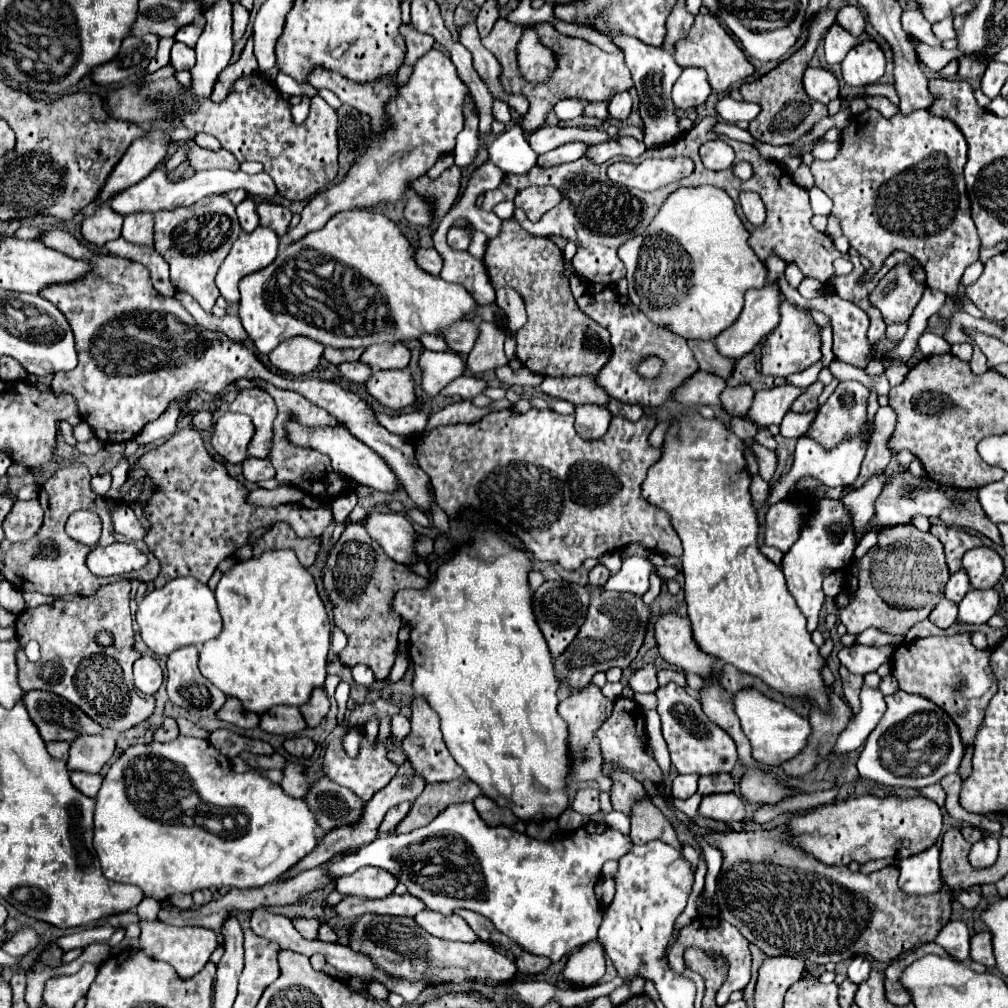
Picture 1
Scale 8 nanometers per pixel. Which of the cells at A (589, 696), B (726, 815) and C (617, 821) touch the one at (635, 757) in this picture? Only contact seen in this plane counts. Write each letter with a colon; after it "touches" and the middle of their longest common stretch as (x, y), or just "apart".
A: touches (597, 732)
B: apart
C: apart

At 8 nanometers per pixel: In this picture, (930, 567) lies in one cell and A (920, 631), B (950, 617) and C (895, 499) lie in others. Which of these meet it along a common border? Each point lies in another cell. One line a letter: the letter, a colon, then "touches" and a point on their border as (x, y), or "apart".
A: touches (915, 624)
B: touches (935, 606)
C: touches (895, 525)

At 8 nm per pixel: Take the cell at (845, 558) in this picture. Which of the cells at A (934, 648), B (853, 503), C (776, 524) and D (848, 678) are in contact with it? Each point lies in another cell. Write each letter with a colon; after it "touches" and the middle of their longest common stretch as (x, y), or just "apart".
A: apart
B: touches (850, 517)
C: touches (797, 538)
D: apart

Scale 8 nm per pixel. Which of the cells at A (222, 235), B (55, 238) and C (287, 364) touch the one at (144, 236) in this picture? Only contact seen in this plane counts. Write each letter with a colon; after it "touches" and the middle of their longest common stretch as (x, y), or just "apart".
A: touches (152, 229)
B: apart
C: apart

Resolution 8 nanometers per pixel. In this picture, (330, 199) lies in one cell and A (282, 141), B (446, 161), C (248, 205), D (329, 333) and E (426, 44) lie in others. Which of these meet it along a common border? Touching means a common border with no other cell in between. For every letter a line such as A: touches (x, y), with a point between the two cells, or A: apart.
A: touches (320, 192)
B: touches (437, 159)
C: apart
D: touches (329, 219)
E: touches (423, 55)

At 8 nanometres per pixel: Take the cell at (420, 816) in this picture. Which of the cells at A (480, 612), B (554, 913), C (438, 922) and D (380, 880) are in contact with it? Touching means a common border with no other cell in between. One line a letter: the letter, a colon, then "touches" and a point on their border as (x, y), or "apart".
A: touches (474, 782)
B: touches (432, 819)
C: apart
D: apart

